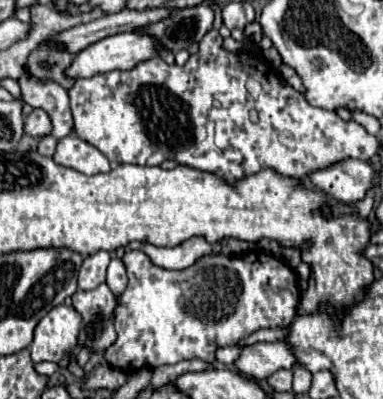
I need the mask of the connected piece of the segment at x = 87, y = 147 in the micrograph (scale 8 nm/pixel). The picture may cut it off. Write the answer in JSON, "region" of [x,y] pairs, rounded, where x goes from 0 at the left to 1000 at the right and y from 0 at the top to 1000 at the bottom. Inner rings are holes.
{"region":[[[183,336],[162,351],[151,351],[146,381],[141,381],[141,406],[151,406],[157,416],[172,416],[172,421],[219,431],[230,441],[256,436],[256,431],[287,431],[287,421],[292,421],[282,396],[256,371],[219,356],[198,336]]]}

